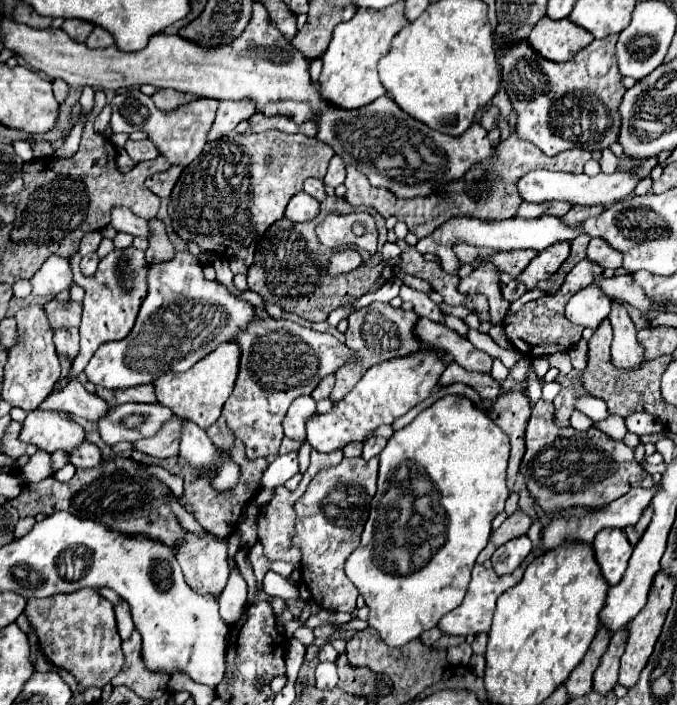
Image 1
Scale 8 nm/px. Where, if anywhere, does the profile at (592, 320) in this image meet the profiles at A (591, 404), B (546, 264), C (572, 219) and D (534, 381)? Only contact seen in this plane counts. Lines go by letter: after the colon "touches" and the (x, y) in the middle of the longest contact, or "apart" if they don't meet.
A: apart
B: apart
C: apart
D: apart

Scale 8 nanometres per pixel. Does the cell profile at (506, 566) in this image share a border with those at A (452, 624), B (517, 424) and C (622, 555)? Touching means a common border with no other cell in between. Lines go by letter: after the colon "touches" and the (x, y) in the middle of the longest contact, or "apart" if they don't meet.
A: touches (514, 570)
B: apart
C: apart

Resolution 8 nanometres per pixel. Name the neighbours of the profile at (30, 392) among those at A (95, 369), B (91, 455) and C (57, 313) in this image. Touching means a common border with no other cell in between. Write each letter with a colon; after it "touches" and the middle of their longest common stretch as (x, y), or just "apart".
A: apart
B: apart
C: touches (47, 317)

